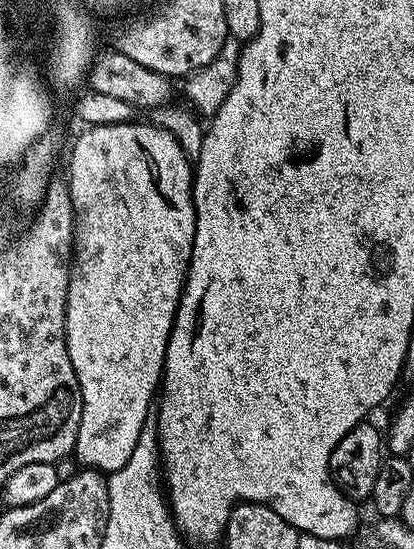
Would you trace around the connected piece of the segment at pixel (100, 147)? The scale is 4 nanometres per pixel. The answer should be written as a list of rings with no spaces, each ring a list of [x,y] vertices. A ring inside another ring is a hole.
[[[150,121],[136,122],[87,126],[84,130],[86,132],[75,141],[74,148],[70,151],[68,182],[74,206],[74,246],[66,302],[66,344],[68,357],[72,361],[72,369],[76,369],[76,381],[82,394],[80,429],[72,455],[83,468],[103,473],[124,469],[128,457],[132,457],[132,449],[136,449],[136,441],[140,441],[140,433],[148,426],[149,419],[146,418],[149,415],[151,418],[152,404],[162,382],[162,366],[166,360],[168,337],[178,312],[178,302],[182,296],[182,287],[186,283],[186,271],[190,267],[190,254],[194,244],[194,172],[191,156],[190,159],[186,156],[185,149],[178,144],[177,137],[170,129],[155,126]]]

